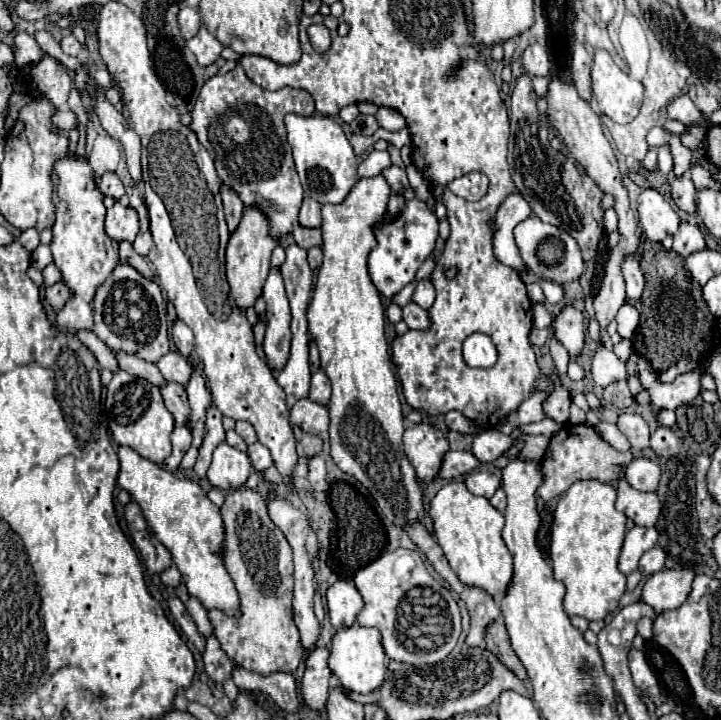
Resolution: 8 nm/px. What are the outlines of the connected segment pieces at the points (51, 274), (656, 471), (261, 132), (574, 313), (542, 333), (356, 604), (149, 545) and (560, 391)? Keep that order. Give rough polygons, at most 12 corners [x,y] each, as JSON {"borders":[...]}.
{"borders":[[[54,263],[42,271],[44,287],[62,281]],[[646,457],[632,459],[626,481],[634,489],[656,491],[660,467]],[[240,65],[204,83],[188,125],[220,183],[294,229],[302,185],[286,113],[304,89],[262,89]],[[572,305],[554,319],[554,335],[572,357],[584,347],[584,315]],[[551,326],[533,328],[529,336],[532,345],[542,347],[550,336]],[[338,581],[326,593],[336,629],[356,623],[364,599],[352,581]],[[138,503],[124,505],[124,517],[146,571],[172,565],[170,551],[154,537]],[[562,385],[544,403],[546,415],[564,425],[570,393]]]}

